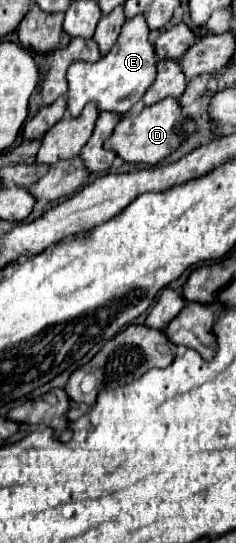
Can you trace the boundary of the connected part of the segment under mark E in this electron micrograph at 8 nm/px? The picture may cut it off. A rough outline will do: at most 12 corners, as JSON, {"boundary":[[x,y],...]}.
{"boundary":[[144,17],[96,63],[70,65],[66,109],[126,115],[156,77]]}

